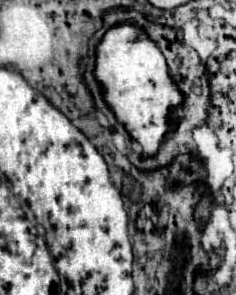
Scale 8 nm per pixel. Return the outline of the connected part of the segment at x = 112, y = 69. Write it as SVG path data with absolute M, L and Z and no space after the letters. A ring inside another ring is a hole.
M120 24L112 30L106 32L106 36L102 38L98 52L96 52L96 80L104 86L104 98L110 104L112 112L116 114L116 118L126 126L126 130L130 132L130 136L142 146L142 154L144 156L154 156L158 152L158 144L164 138L164 134L172 128L176 128L178 120L170 120L170 108L180 104L184 100L182 92L178 90L176 82L172 80L168 68L166 68L166 60L160 52L160 48L146 38L146 34L136 26L136 24Z

